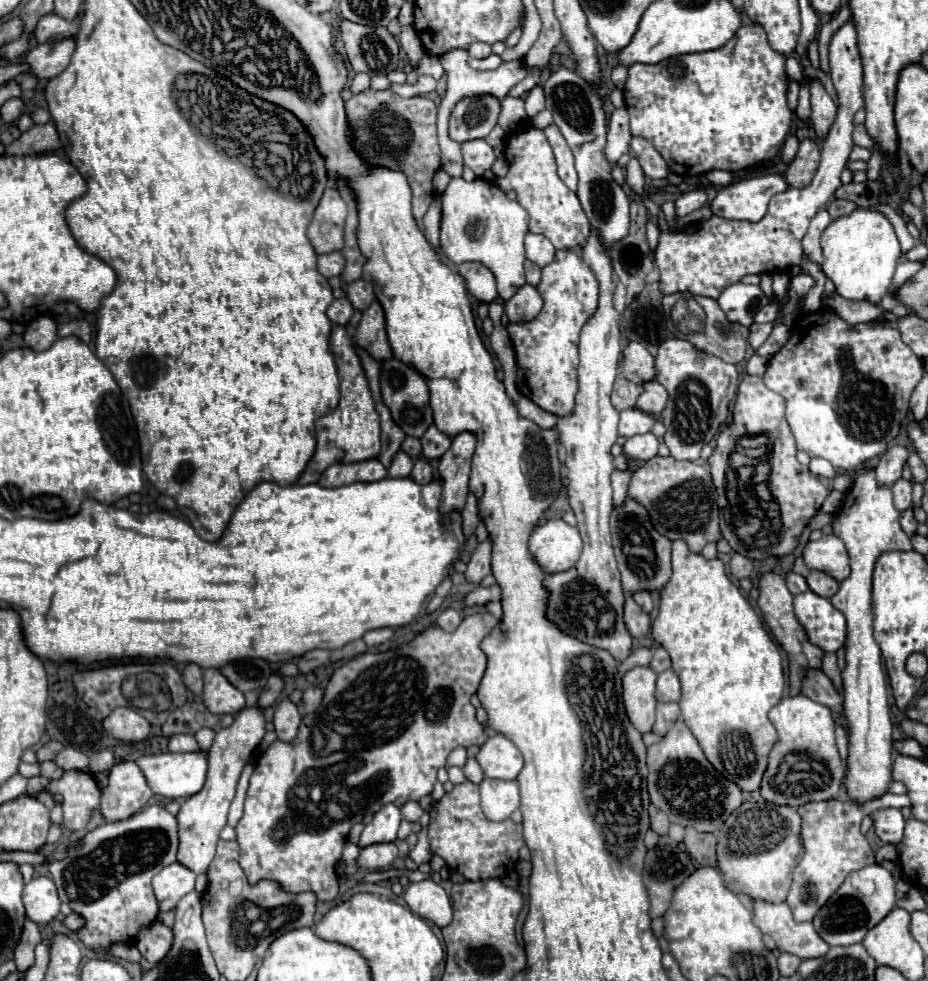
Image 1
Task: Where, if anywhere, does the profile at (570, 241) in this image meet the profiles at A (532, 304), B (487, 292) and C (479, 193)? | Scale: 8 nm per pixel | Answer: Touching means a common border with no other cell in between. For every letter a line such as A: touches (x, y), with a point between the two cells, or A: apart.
A: apart
B: apart
C: touches (524, 210)

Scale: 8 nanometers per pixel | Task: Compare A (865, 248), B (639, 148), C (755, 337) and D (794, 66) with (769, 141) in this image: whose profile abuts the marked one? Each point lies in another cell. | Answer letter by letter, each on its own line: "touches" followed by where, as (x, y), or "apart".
A: apart
B: touches (654, 148)
C: apart
D: touches (785, 69)

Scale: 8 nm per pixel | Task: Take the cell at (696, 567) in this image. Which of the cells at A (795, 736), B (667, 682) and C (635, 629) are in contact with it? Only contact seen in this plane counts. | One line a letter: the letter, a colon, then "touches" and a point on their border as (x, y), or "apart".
A: touches (773, 744)
B: touches (676, 674)
C: touches (651, 624)

